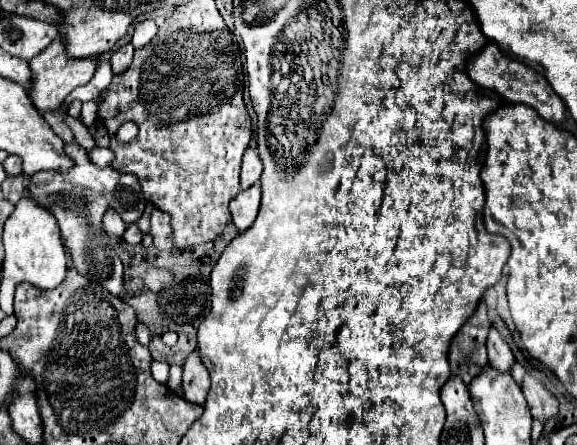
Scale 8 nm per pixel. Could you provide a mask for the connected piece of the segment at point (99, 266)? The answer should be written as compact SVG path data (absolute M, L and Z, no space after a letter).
M74 142L66 144L64 152L66 156L70 156L74 166L64 172L58 170L36 172L34 176L30 176L30 184L26 186L28 196L58 220L62 244L70 254L74 270L102 284L112 294L122 296L124 294L122 262L114 252L110 252L110 244L114 244L114 240L104 232L102 216L106 214L108 208L116 210L126 224L132 224L142 216L146 208L146 200L138 188L138 178L132 174L114 172L114 168L110 166L106 168L92 166L86 158L86 150Z

